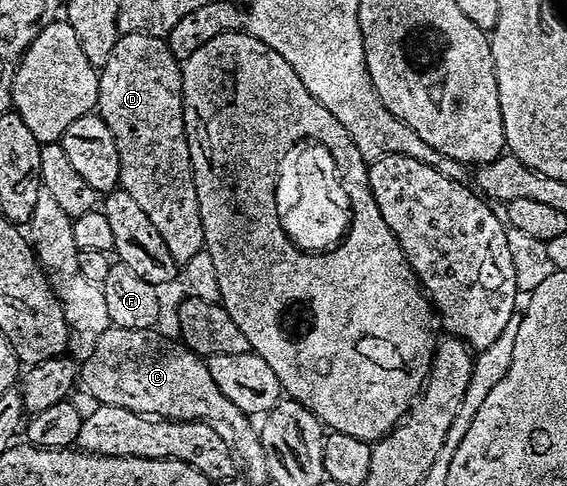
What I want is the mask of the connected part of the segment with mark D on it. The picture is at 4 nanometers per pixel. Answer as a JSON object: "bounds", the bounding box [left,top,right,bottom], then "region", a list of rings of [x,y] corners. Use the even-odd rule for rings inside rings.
{"bounds":[97,33,205,263],"region":[[[143,33],[118,36],[109,60],[99,71],[97,113],[115,137],[120,186],[159,229],[178,263],[205,247],[190,149],[182,117],[182,73],[164,38]]]}

